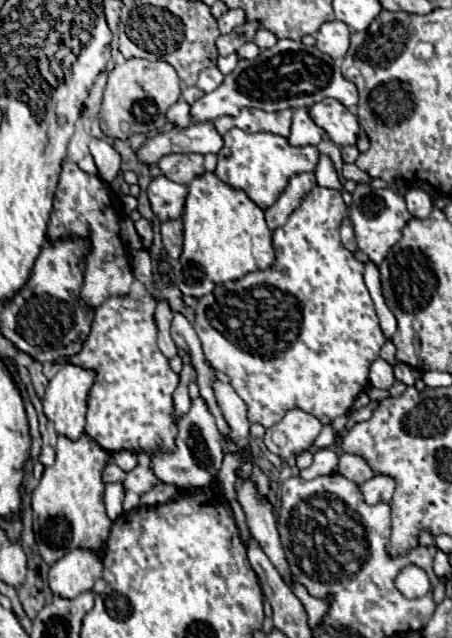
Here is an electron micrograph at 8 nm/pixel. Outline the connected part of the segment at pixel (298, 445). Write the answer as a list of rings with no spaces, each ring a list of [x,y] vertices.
[[[295,408],[289,410],[281,422],[277,422],[265,432],[265,446],[269,448],[269,452],[281,458],[297,456],[309,450],[321,428],[323,424],[315,416]]]

